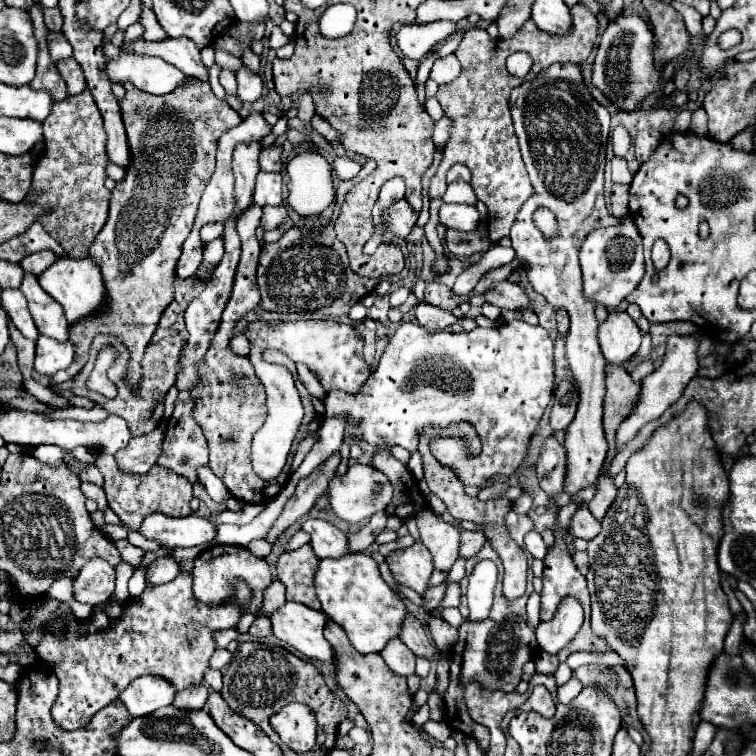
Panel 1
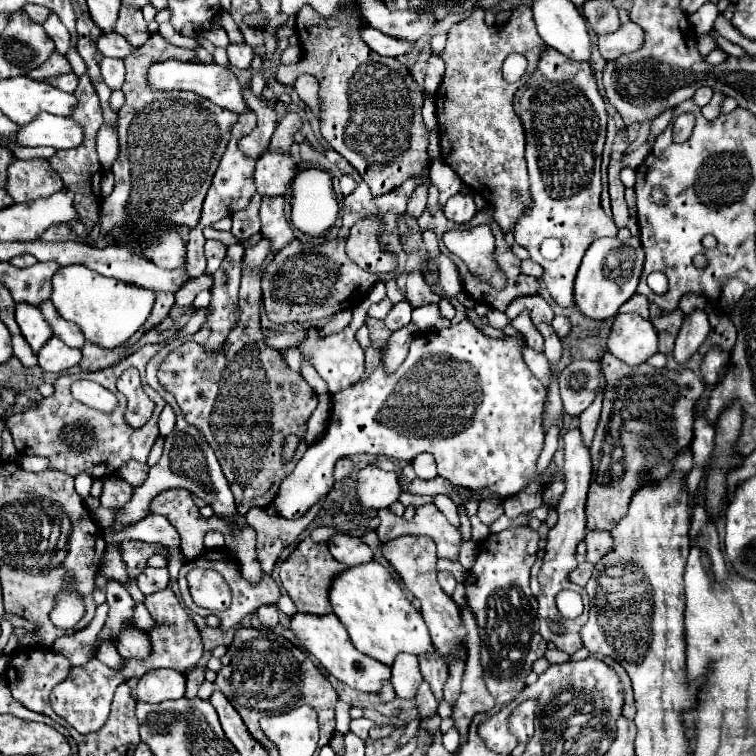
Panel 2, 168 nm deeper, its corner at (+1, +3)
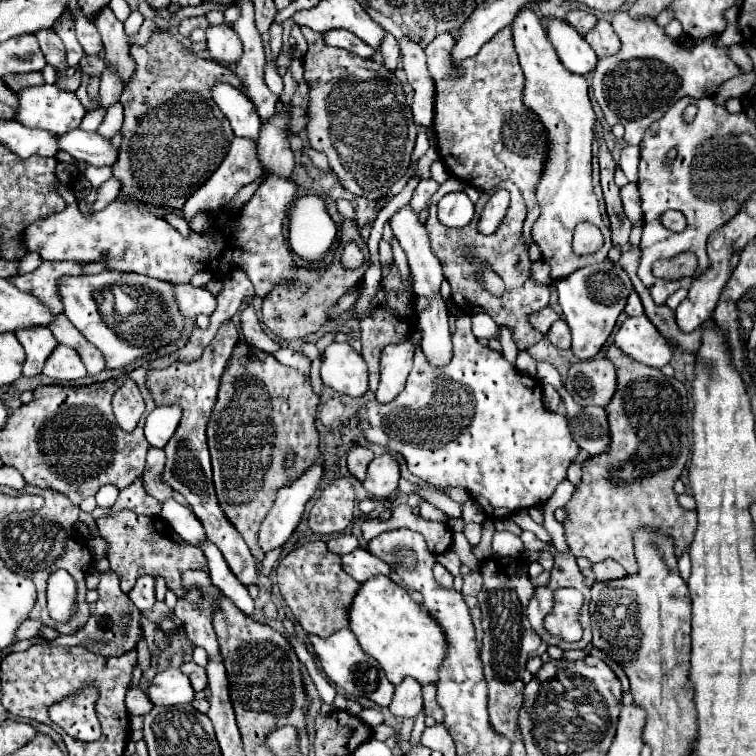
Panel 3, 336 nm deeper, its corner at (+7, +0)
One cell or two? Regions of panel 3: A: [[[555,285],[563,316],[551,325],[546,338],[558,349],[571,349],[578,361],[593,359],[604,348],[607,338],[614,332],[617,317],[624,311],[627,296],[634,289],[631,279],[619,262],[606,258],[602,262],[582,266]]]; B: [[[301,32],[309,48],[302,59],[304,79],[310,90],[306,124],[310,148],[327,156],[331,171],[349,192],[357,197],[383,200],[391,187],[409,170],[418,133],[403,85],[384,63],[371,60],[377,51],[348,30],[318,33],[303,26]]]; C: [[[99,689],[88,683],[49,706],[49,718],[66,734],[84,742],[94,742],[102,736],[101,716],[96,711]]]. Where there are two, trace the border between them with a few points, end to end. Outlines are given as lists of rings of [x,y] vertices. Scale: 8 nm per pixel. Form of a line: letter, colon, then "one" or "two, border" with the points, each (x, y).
A: two, border (562, 316), (569, 328), (570, 348)
B: two, border (323, 33), (323, 39), (330, 45), (335, 45), (370, 59)
C: one

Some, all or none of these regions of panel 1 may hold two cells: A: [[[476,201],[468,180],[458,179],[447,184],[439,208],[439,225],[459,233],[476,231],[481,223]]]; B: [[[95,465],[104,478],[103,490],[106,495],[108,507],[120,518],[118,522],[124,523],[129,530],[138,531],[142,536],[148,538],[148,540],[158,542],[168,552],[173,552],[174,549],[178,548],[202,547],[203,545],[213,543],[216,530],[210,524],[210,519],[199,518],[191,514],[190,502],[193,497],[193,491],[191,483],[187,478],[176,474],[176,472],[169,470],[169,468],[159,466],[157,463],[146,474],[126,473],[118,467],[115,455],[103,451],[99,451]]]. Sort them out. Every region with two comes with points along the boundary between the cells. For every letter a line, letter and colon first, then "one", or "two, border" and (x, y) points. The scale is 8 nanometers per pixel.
A: two, border (443, 203), (464, 202), (474, 205)
B: two, border (190, 513), (182, 516), (168, 516), (158, 512), (150, 513), (140, 522), (138, 530)

